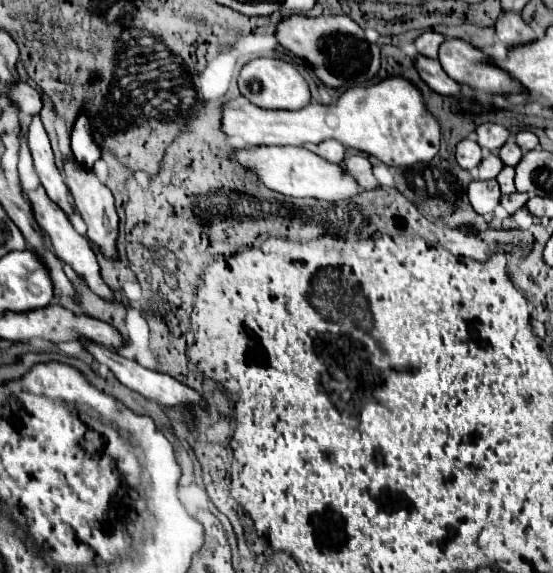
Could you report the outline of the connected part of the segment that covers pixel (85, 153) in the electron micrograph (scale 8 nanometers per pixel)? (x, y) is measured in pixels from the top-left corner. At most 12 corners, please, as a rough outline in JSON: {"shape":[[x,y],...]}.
{"shape":[[89,116],[77,118],[71,150],[81,166],[93,168],[101,150],[89,132]]}

